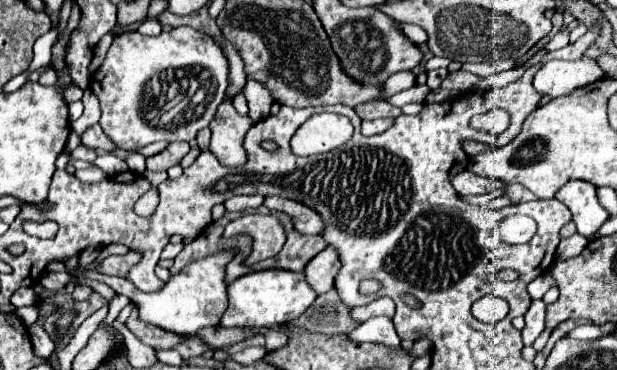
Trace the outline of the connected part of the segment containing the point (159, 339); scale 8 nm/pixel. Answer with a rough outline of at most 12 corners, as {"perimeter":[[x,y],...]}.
{"perimeter":[[136,309],[128,327],[144,345],[170,349],[182,339],[142,323]]}

